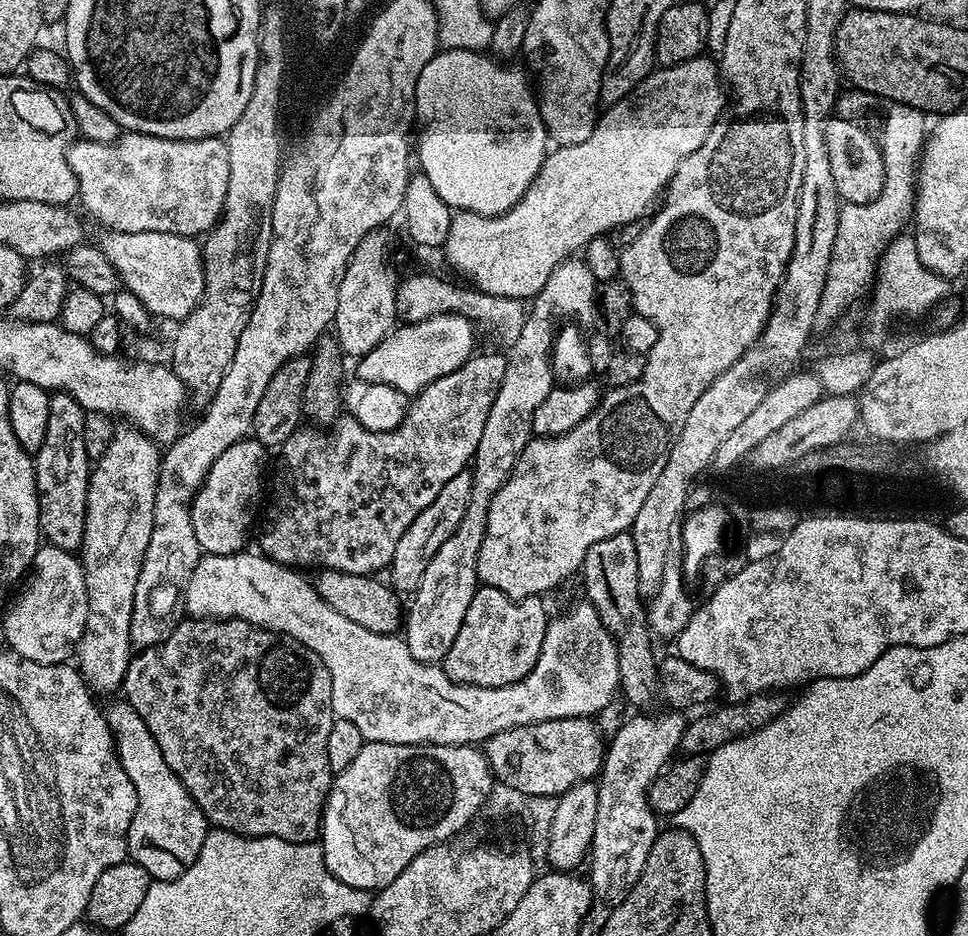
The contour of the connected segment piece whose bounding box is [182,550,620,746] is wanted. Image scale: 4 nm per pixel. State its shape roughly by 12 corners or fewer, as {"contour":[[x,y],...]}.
{"contour":[[204,554],[189,617],[314,650],[365,741],[480,746],[595,717],[616,643],[581,602],[526,678],[483,688],[338,614],[303,571]]}

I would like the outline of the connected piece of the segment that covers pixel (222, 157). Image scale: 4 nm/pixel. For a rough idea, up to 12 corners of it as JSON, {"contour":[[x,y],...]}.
{"contour":[[125,131],[68,147],[105,229],[203,237],[226,202],[224,140]]}

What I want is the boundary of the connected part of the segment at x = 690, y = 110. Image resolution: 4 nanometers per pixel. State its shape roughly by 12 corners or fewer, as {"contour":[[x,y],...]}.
{"contour":[[717,61],[657,67],[509,212],[456,212],[442,253],[528,302],[653,207],[714,122]]}

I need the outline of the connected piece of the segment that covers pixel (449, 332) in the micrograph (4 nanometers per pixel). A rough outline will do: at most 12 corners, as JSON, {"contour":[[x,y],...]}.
{"contour":[[465,316],[392,329],[355,379],[415,394],[474,354]]}

